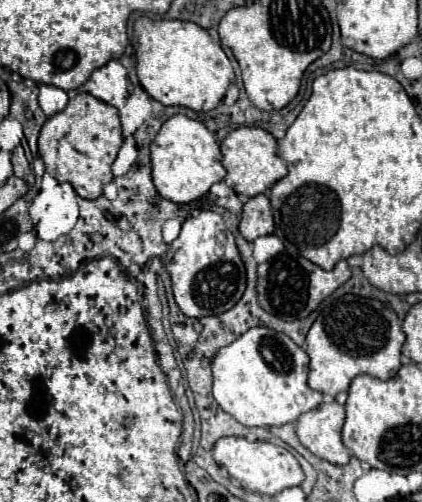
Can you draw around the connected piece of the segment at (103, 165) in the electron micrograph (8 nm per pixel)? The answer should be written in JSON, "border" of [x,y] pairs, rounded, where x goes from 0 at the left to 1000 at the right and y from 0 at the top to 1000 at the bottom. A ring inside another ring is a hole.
{"border":[[[180,185],[166,193],[156,217],[104,245],[90,277],[90,305],[123,353],[161,361],[199,396],[232,396],[246,369],[270,357],[265,325],[289,281],[280,217],[232,201],[213,185]]]}

